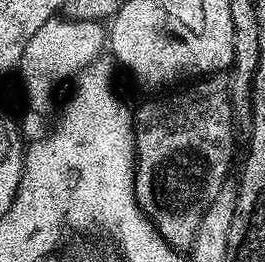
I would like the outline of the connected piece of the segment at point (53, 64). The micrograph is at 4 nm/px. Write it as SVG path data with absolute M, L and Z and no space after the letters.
M53 18L26 42L24 58L20 61L19 71L24 72L24 92L28 95L28 112L22 116L22 132L29 141L45 135L44 115L52 104L56 84L63 80L71 81L81 68L93 63L106 48L106 28L101 21L80 21L67 18Z

